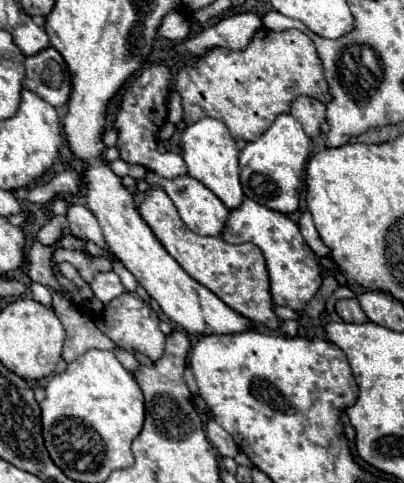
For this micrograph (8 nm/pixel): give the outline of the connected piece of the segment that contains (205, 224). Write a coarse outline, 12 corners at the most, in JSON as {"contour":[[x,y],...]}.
{"contour":[[190,175],[162,185],[182,221],[198,235],[220,235],[228,207]]}

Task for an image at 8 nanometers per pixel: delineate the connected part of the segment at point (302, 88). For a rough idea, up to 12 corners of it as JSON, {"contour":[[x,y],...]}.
{"contour":[[260,29],[178,71],[188,125],[258,139],[304,95],[332,99],[298,29]]}

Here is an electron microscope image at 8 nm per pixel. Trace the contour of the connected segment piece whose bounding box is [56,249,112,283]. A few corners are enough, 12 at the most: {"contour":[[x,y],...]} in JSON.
{"contour":[[56,251],[56,261],[72,263],[88,283],[96,273],[112,269],[104,257],[80,251]]}

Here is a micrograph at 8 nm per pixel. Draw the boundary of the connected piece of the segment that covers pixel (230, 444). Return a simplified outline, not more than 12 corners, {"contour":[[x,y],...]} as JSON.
{"contour":[[214,419],[206,435],[222,457],[236,457],[238,445]]}

